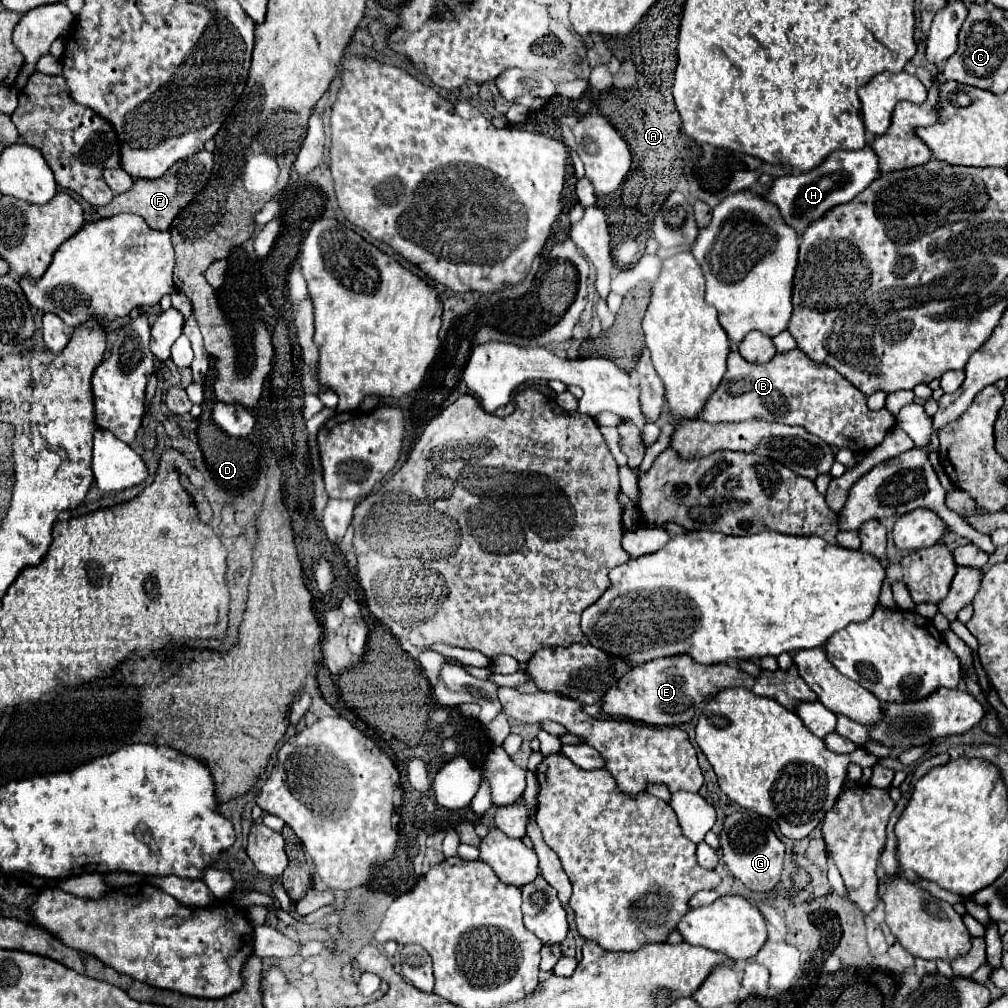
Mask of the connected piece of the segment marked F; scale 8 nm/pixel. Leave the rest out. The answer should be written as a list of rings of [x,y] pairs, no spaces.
[[[203,150],[197,156],[189,156],[181,162],[177,162],[173,168],[169,168],[169,172],[165,172],[165,176],[161,176],[161,180],[133,182],[133,188],[129,192],[115,196],[107,206],[95,208],[97,220],[101,220],[105,216],[117,216],[117,214],[137,214],[149,224],[149,228],[159,230],[159,232],[169,230],[173,220],[179,216],[179,212],[195,200],[195,196],[201,188],[205,188],[211,172],[213,172],[213,154]]]

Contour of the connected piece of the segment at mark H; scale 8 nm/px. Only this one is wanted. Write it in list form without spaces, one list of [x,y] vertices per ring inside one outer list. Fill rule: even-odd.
[[[869,146],[853,152],[837,150],[811,172],[777,178],[769,192],[765,194],[765,200],[779,208],[779,214],[787,226],[791,226],[797,234],[803,234],[813,220],[819,220],[835,206],[853,200],[861,190],[865,190],[875,180],[877,174],[879,174],[877,156],[871,152]]]

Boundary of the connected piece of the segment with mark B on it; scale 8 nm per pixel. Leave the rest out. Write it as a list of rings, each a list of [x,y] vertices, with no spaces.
[[[799,348],[785,354],[775,354],[769,364],[749,364],[737,350],[731,350],[721,384],[707,398],[695,420],[709,424],[763,420],[803,426],[807,432],[819,436],[827,444],[851,448],[855,452],[881,444],[889,428],[895,424],[895,418],[885,408],[881,412],[869,412],[865,396],[857,392],[853,384],[841,378],[839,372],[833,372],[833,368],[811,362]]]

